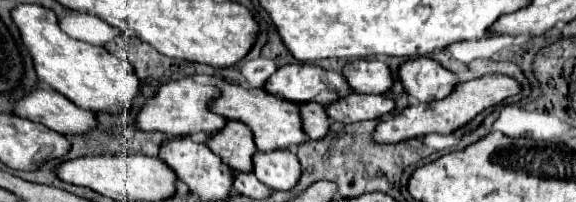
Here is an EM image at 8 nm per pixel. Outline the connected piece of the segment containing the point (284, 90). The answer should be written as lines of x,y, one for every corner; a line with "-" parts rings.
286,64
280,66
264,84
268,94
304,104
330,104
342,94
350,94
350,86
338,72
326,72
314,64

